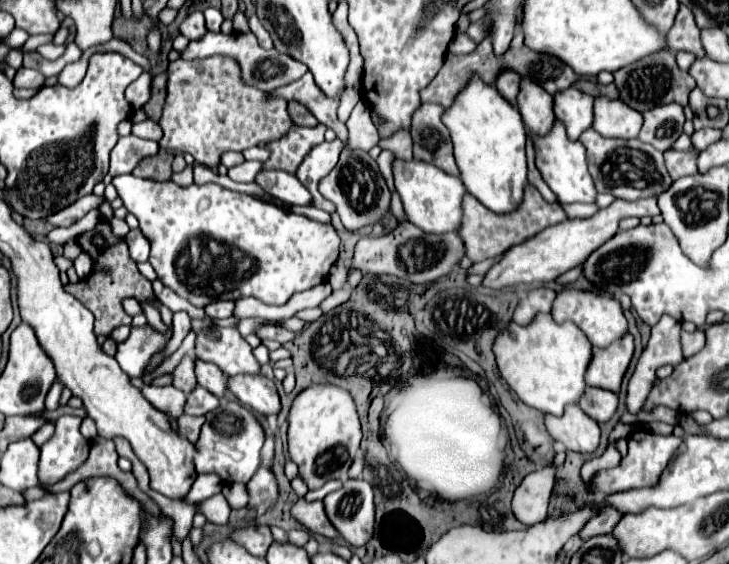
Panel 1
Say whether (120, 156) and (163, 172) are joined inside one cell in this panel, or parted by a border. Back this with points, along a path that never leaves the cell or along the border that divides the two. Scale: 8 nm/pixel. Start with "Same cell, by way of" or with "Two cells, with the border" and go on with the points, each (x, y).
Two cells, with the border (132, 174), (132, 172), (135, 170), (135, 167), (137, 167), (137, 165), (141, 161), (143, 161), (143, 159), (156, 155), (160, 150)

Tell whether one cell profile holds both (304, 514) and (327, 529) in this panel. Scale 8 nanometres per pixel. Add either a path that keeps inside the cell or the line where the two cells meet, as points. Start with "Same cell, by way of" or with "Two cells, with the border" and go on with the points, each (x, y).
Same cell, by way of (315, 525)

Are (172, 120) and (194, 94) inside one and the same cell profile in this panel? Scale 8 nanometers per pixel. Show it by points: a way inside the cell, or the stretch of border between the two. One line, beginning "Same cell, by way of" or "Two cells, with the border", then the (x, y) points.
Same cell, by way of (183, 104)

